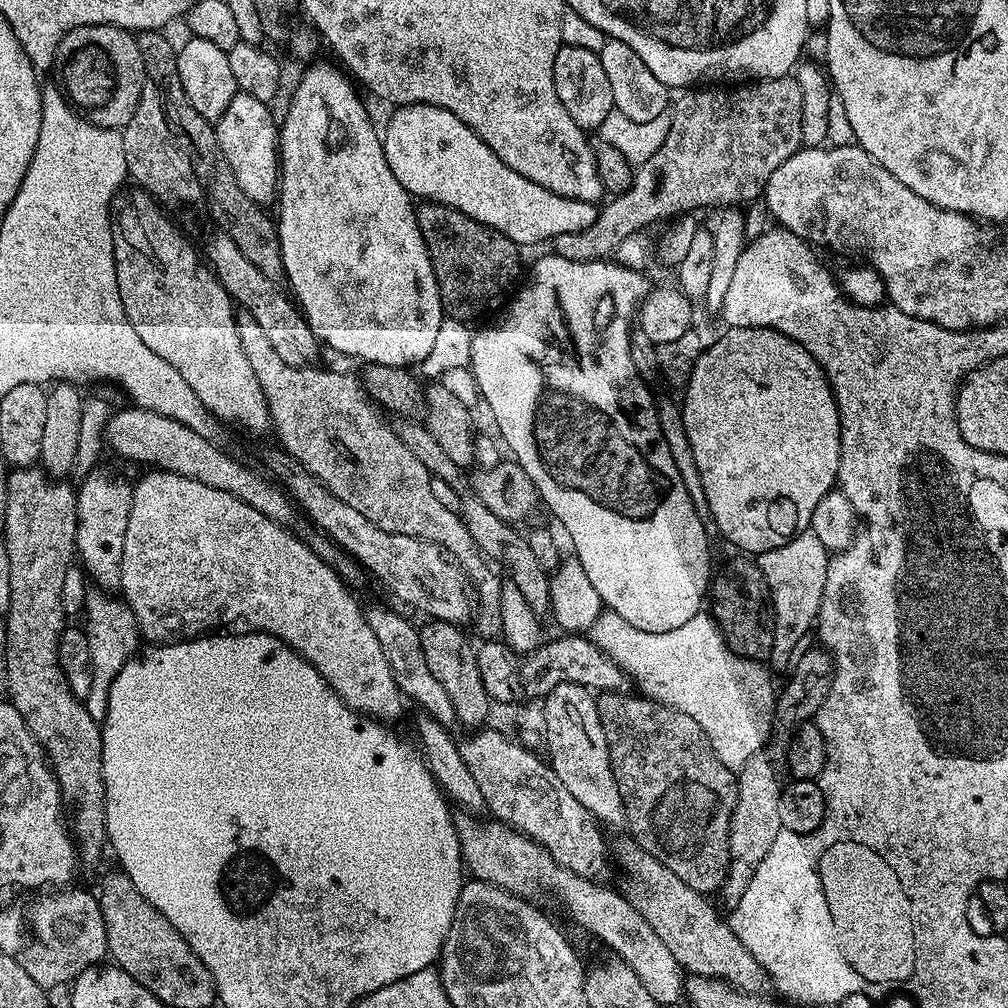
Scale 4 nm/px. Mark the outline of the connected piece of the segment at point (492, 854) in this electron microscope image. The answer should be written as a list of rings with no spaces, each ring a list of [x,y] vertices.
[[[462,814],[456,821],[460,854],[465,869],[473,879],[498,885],[516,895],[531,896],[538,890],[550,890],[557,894],[573,920],[589,930],[638,975],[650,996],[662,1006],[682,1000],[686,988],[683,968],[674,961],[673,954],[654,933],[641,912],[633,906],[629,897],[600,885],[591,877],[574,874],[568,868],[554,862],[549,852],[535,840],[522,835],[503,821],[489,820],[482,824],[473,815]]]

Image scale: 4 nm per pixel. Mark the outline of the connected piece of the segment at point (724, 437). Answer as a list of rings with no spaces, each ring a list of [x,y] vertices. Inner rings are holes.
[[[729,328],[713,344],[709,343],[698,358],[694,370],[690,374],[682,395],[682,411],[686,422],[686,438],[690,438],[690,450],[694,450],[694,462],[698,462],[698,474],[702,474],[702,490],[706,490],[708,516],[716,523],[716,528],[744,554],[759,554],[766,550],[774,550],[778,546],[786,546],[790,538],[800,532],[809,531],[814,514],[814,506],[822,502],[827,492],[837,487],[840,456],[840,411],[832,393],[830,382],[822,370],[822,366],[798,342],[794,342],[786,334],[774,331],[773,328]]]

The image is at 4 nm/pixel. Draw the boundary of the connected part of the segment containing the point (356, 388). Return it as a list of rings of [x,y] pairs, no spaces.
[[[237,311],[236,325],[240,327],[238,338],[242,338],[242,350],[250,358],[250,370],[254,370],[254,378],[258,378],[258,386],[262,386],[268,403],[271,427],[274,432],[276,428],[284,443],[283,451],[296,457],[311,476],[318,477],[343,504],[354,506],[362,518],[370,518],[374,526],[387,532],[417,536],[444,549],[472,582],[478,605],[474,625],[481,637],[499,637],[501,578],[495,576],[493,565],[481,556],[459,515],[434,498],[434,490],[430,490],[433,476],[402,446],[402,438],[398,438],[387,419],[383,420],[381,409],[369,400],[363,383],[357,377],[355,380],[344,372],[327,372],[321,366],[295,368],[282,362],[274,354],[274,346],[270,346],[266,334],[262,334],[262,326],[254,322],[254,314]]]

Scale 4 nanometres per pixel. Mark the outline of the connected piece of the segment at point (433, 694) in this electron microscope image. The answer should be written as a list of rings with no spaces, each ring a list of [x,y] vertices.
[[[369,607],[366,615],[370,630],[374,630],[374,638],[378,638],[378,646],[382,646],[382,654],[386,654],[386,662],[390,662],[390,674],[394,674],[394,682],[400,688],[401,696],[411,703],[413,700],[420,710],[433,716],[438,723],[451,725],[456,720],[454,706],[450,706],[450,698],[446,698],[446,690],[442,690],[442,682],[438,682],[438,678],[430,674],[430,666],[426,666],[419,627],[415,623],[412,625],[406,617],[399,616],[388,608]]]

